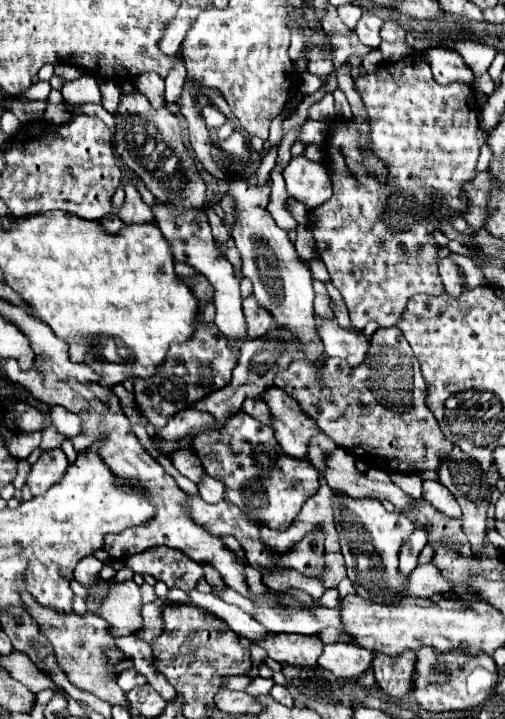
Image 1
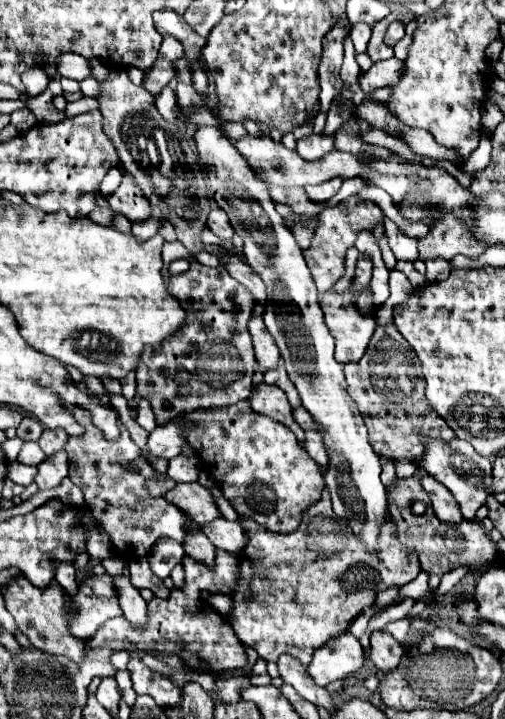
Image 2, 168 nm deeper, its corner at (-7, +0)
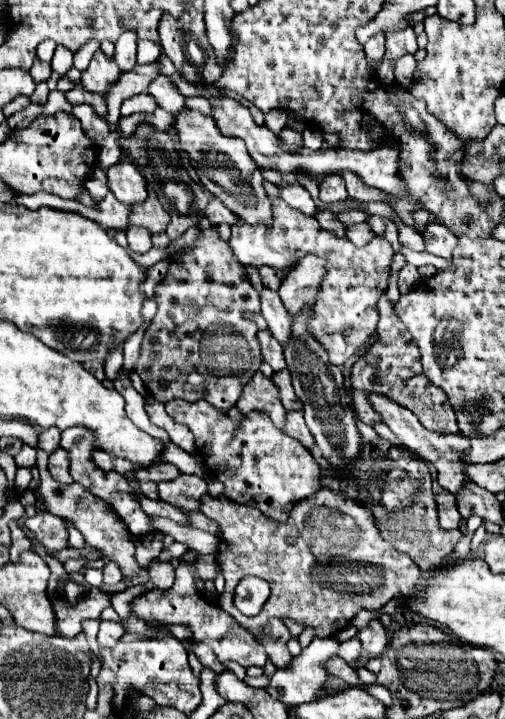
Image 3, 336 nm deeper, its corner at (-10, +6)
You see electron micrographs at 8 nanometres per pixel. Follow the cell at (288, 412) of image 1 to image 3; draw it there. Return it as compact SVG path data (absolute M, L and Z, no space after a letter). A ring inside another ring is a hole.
M256 372L252 376L252 380L244 386L244 394L240 396L240 400L236 402L236 406L240 408L240 412L252 412L252 410L260 410L266 412L272 422L278 428L284 428L284 416L286 410L280 402L280 392L278 386L274 384L272 378L264 376L262 372Z

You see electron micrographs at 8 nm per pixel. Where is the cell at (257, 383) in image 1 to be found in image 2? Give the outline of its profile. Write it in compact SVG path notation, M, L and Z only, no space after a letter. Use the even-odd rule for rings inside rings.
M177 420L167 424L167 426L157 426L151 434L149 434L149 442L147 442L147 450L141 452L141 458L145 458L147 462L151 462L151 458L163 458L163 460L171 460L175 456L179 456L181 446L185 444L185 438L181 436L183 430L183 422Z

